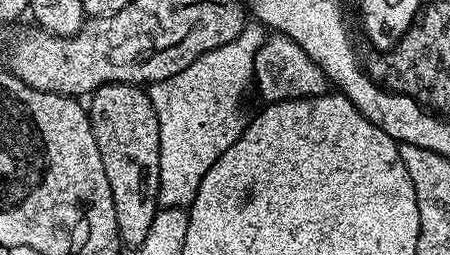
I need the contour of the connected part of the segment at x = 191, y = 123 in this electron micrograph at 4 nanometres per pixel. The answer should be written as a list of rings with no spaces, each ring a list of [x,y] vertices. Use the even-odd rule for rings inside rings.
[[[255,25],[245,26],[242,34],[239,35],[234,41],[230,41],[226,45],[219,47],[218,49],[200,55],[194,62],[191,63],[186,69],[182,69],[182,73],[178,73],[174,77],[170,77],[166,81],[158,81],[151,84],[147,88],[148,95],[152,98],[152,104],[154,105],[154,113],[158,117],[158,129],[160,130],[160,190],[158,194],[158,203],[161,208],[166,207],[183,207],[187,208],[192,202],[192,198],[196,196],[196,190],[198,185],[202,181],[202,177],[206,177],[206,173],[210,169],[210,165],[214,165],[214,161],[218,161],[220,154],[225,151],[227,147],[236,139],[237,132],[232,131],[231,123],[232,118],[236,115],[236,90],[244,83],[244,78],[249,78],[252,71],[252,62],[256,59],[256,50],[263,45],[266,38],[266,31],[263,26]]]

